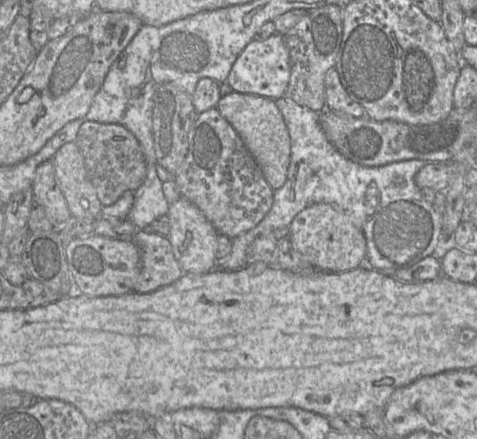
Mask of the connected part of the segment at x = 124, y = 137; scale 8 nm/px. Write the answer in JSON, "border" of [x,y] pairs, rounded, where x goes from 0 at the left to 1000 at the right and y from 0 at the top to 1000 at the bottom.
{"border":[[[182,276],[166,292],[157,326],[216,469],[237,467],[266,433],[283,435],[300,419],[308,396],[304,355],[289,319],[264,289]]]}

